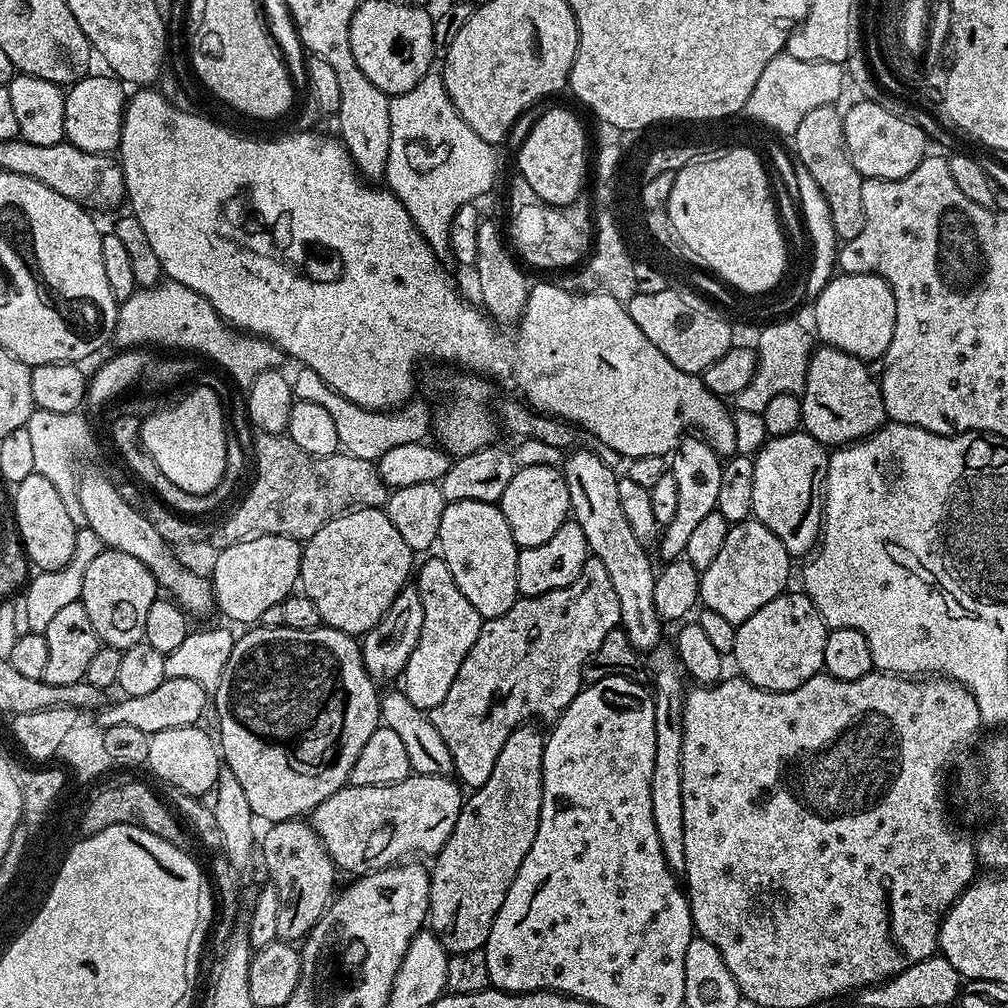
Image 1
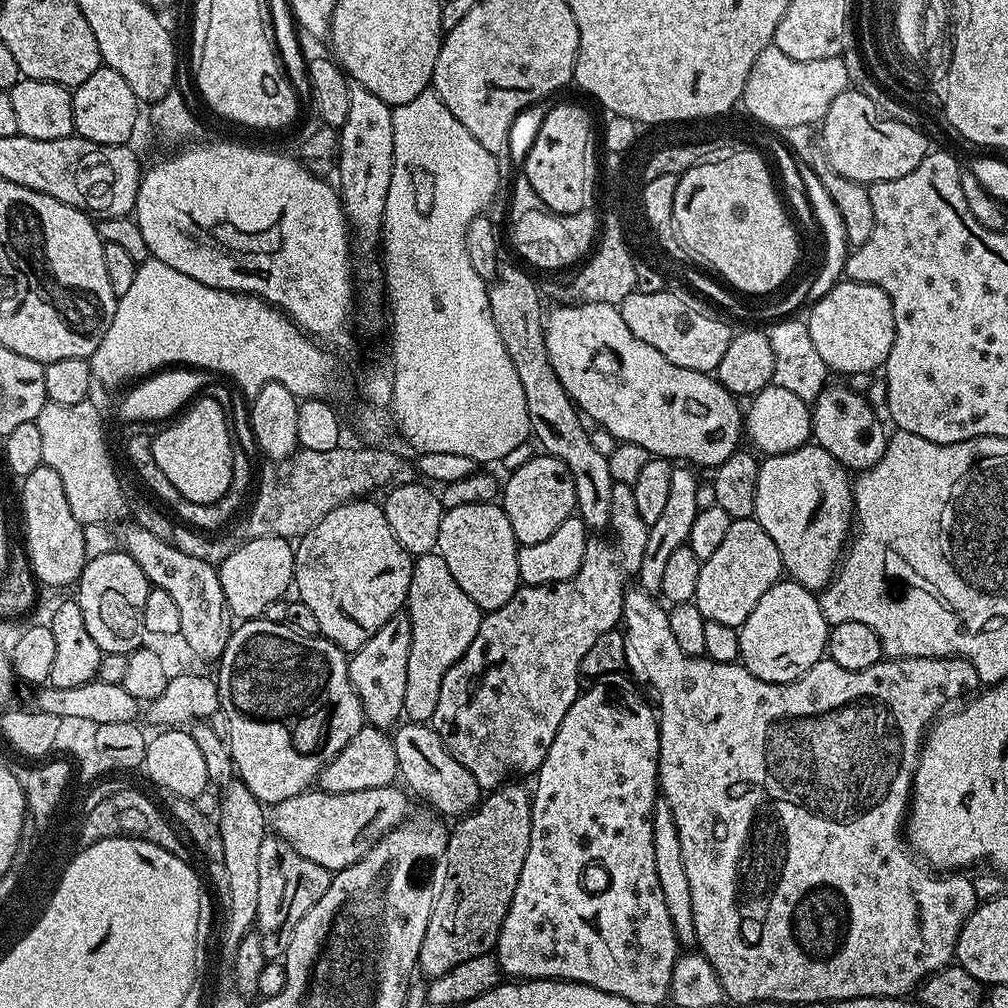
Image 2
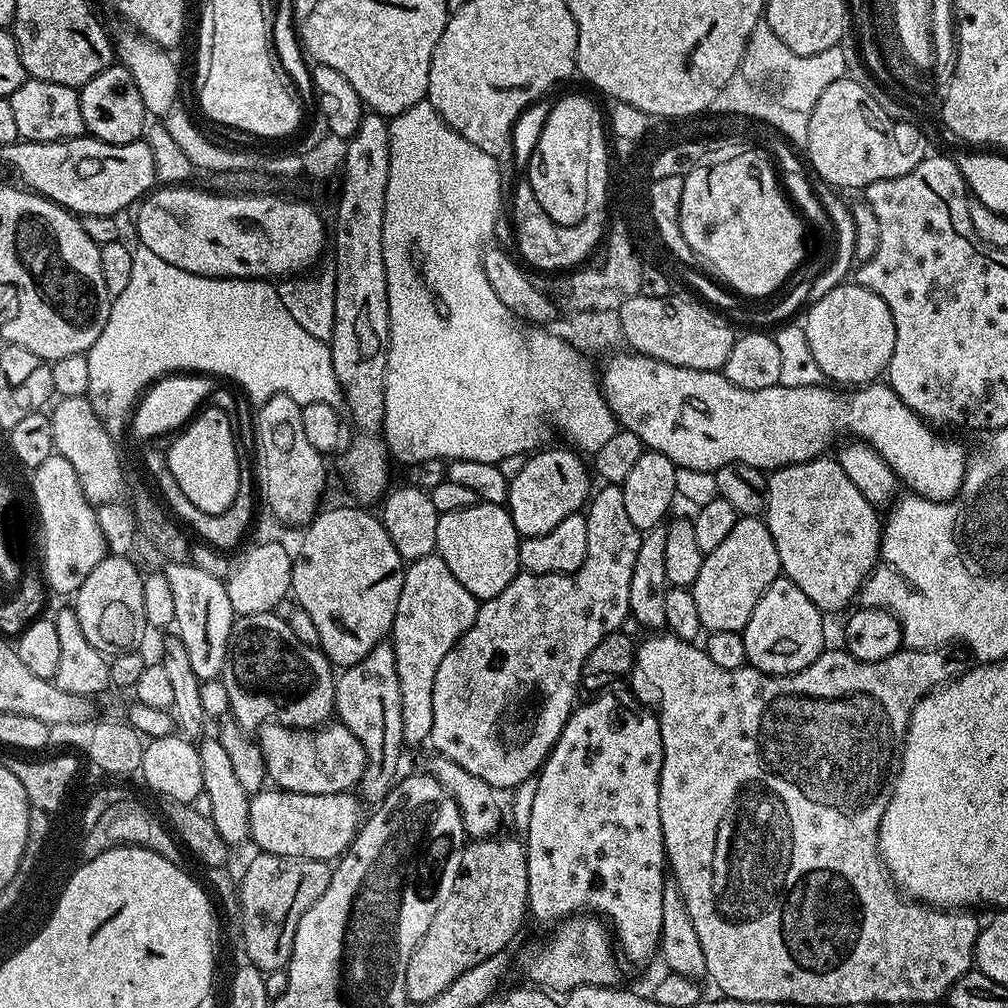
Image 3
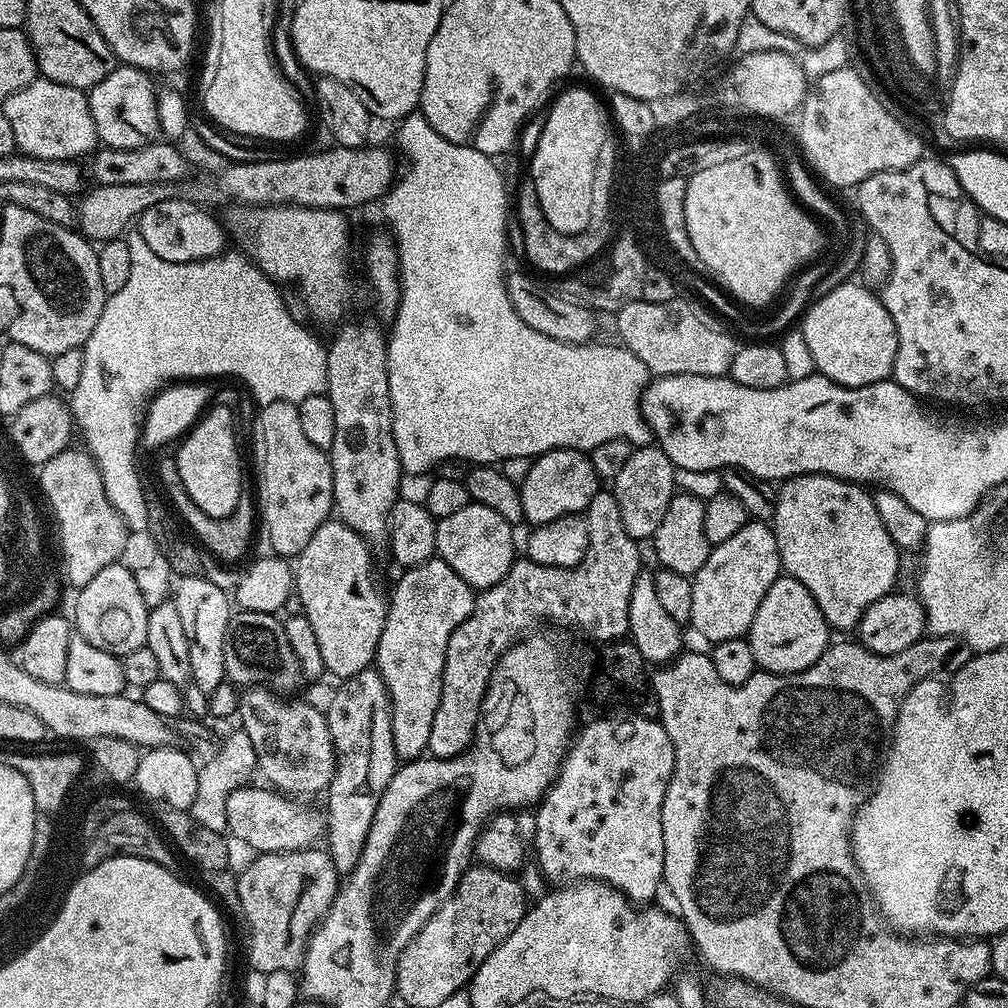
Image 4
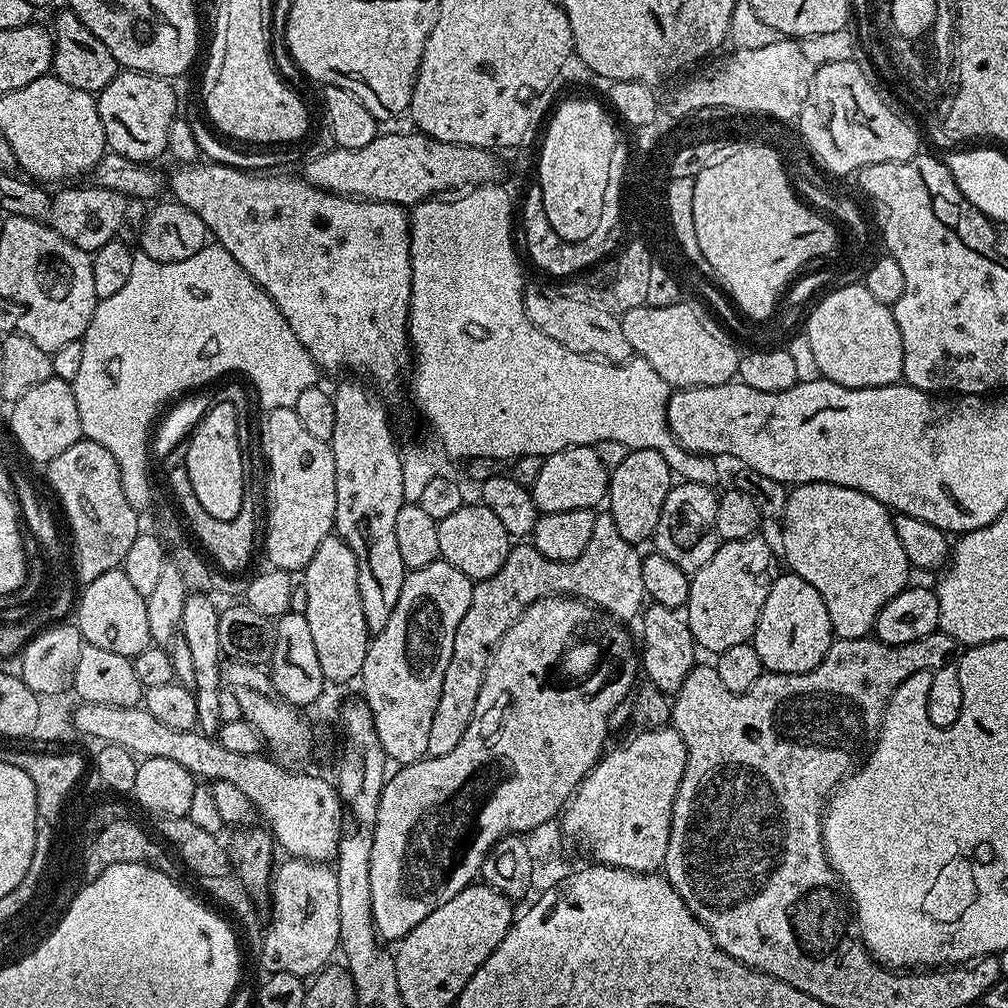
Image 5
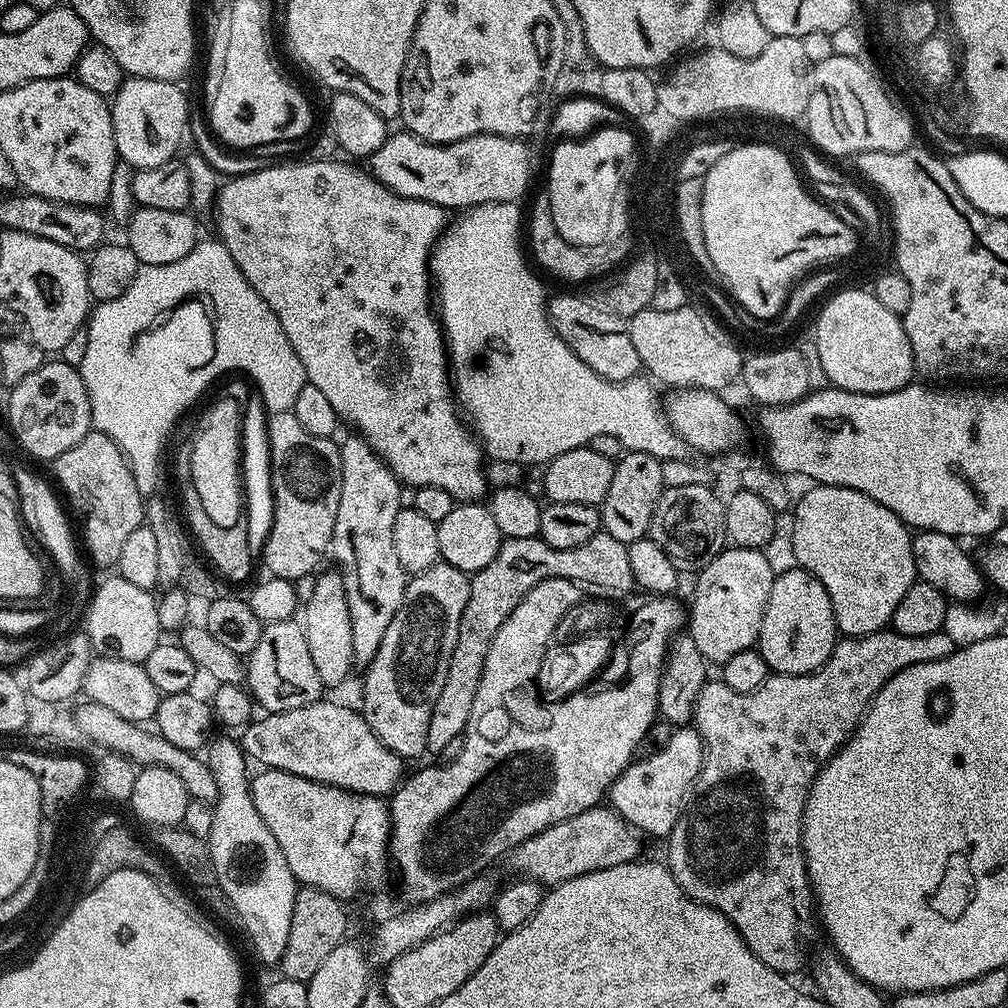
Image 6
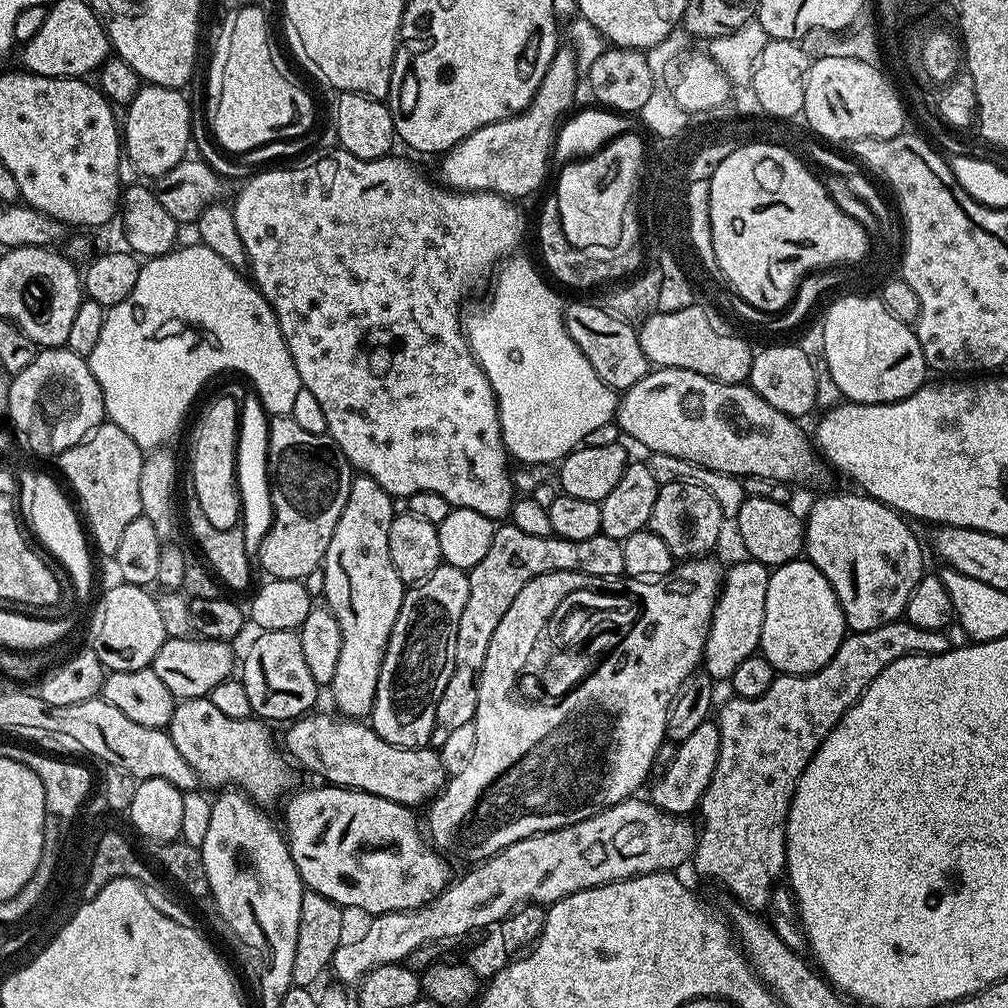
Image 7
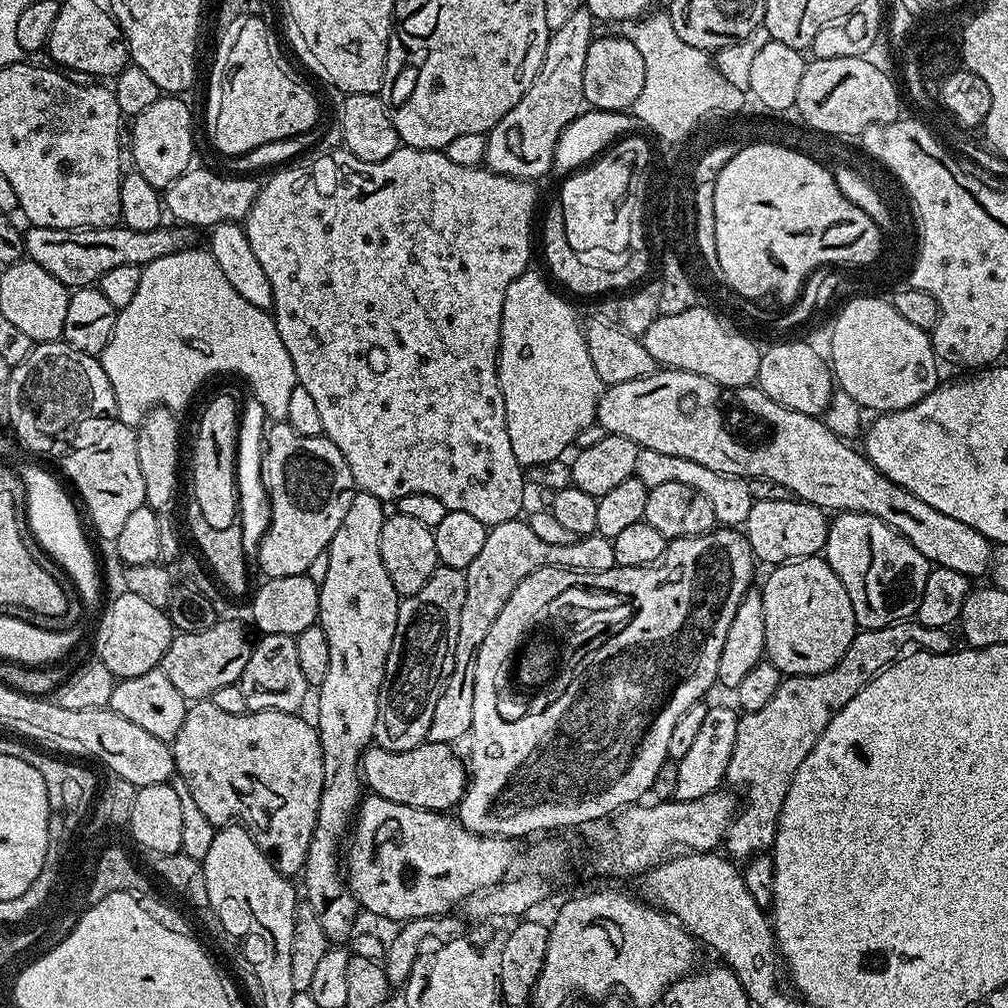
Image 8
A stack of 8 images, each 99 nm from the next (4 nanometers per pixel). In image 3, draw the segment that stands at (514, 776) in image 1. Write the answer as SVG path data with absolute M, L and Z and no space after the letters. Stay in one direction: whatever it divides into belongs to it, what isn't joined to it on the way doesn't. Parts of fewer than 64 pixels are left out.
M504 835L472 840L458 853L442 906L406 966L406 994L413 1005L423 1006L442 994L458 974L505 951L519 934L529 915L528 850L523 839Z

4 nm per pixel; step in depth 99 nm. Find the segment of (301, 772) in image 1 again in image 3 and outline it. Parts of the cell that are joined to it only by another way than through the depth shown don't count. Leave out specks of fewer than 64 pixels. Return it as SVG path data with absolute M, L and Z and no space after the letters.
M273 611L233 619L222 679L230 698L231 719L237 720L241 728L256 730L269 722L287 724L289 728L313 729L327 725L333 719L336 706L336 677L332 661L319 647L302 642L290 630L288 622L276 617Z

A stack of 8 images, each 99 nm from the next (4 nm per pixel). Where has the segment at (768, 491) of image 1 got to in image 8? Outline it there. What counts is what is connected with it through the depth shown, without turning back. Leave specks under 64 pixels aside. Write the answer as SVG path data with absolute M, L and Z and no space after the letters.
M861 512L835 513L828 526L822 556L830 570L838 574L842 586L846 586L854 618L861 629L881 628L915 617L930 565L906 537L886 526L886 522Z

